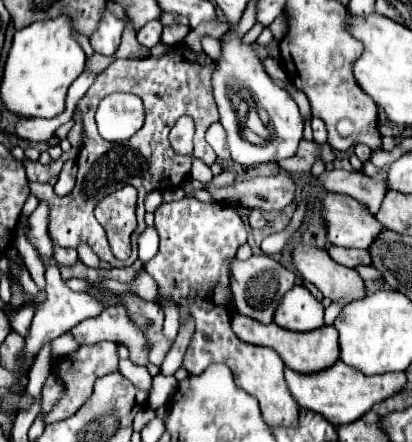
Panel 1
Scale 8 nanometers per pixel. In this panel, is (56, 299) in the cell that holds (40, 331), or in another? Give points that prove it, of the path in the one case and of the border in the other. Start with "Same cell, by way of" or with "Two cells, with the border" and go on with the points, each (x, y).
Same cell, by way of (48, 314)

